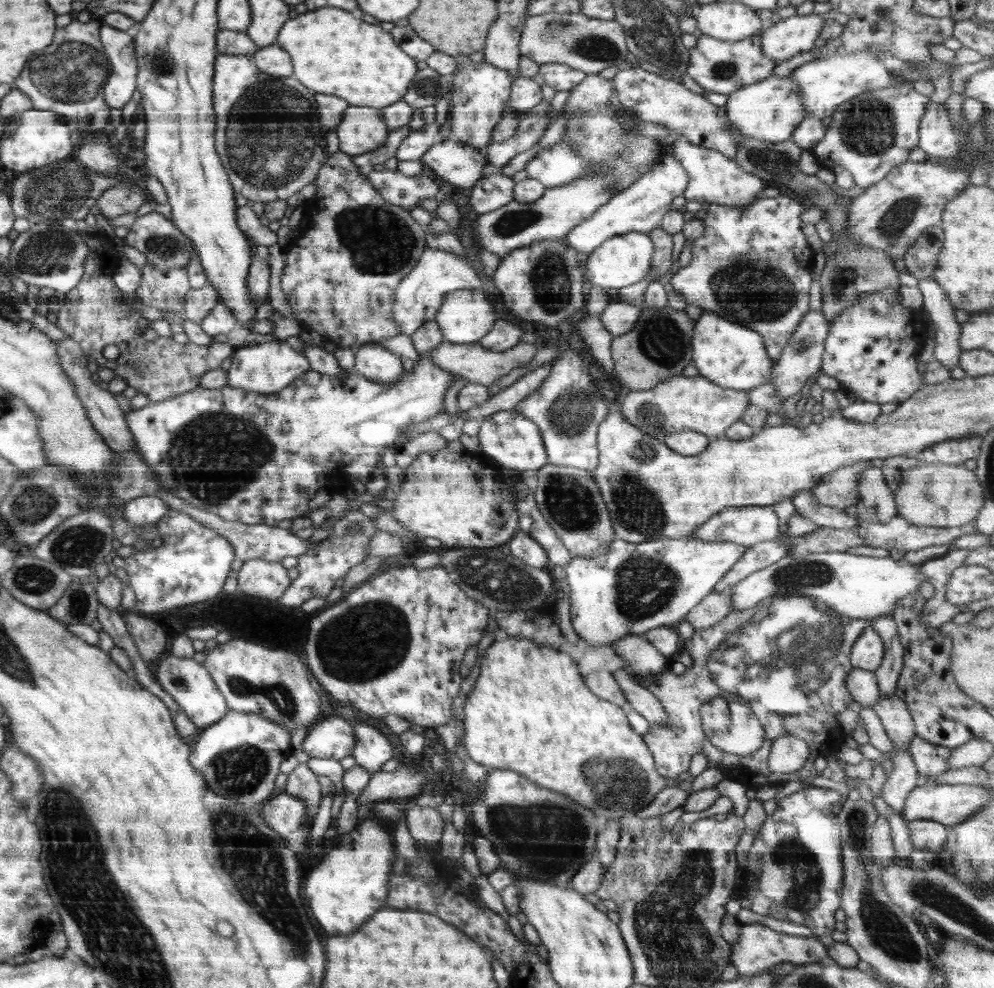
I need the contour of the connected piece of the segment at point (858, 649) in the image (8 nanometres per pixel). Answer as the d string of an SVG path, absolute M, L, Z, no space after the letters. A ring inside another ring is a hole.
M868 622L864 631L854 641L849 658L853 668L876 671L882 663L884 653L883 640Z

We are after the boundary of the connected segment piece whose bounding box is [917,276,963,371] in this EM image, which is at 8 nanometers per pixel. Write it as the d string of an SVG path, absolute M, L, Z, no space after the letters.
M932 276L920 281L917 287L923 295L921 303L924 303L925 310L930 313L936 328L933 335L936 340L933 359L942 362L952 371L959 365L960 354L963 352L958 341L961 326L956 321L954 308Z

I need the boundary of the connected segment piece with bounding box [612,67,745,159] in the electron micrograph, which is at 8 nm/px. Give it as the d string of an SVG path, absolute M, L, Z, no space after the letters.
M640 67L619 70L612 80L621 104L634 112L641 121L664 124L672 134L685 136L690 144L716 150L726 158L733 159L736 156L745 134L730 123L724 105L715 106L706 95L690 91L683 83L664 79Z

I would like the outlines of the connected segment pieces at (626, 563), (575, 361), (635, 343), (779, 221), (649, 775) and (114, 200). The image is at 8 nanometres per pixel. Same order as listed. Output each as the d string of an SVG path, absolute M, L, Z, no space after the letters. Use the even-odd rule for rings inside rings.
M656 538L654 541L630 543L621 539L611 540L606 553L598 555L572 555L566 563L566 580L570 592L571 625L575 633L586 643L594 647L610 647L614 650L614 641L632 633L643 635L659 626L675 627L685 620L688 612L705 596L714 591L714 586L722 580L722 576L740 560L740 556L749 550L744 544L716 540L688 540L682 538Z
M564 351L552 363L548 377L538 386L538 391L524 398L513 410L530 418L538 426L547 463L593 471L598 466L599 458L596 432L600 422L607 417L614 405L598 390L586 361L581 351Z
M668 305L642 307L632 330L623 336L614 337L611 343L617 383L626 391L650 390L666 378L682 375L684 368L692 364L694 328L695 320L690 319L685 311L674 310Z
M786 194L758 198L742 209L710 203L700 216L704 223L704 233L691 241L692 262L688 266L679 267L669 281L674 291L682 295L688 305L714 312L733 324L758 332L774 364L780 359L784 346L797 330L800 321L810 311L809 291L813 282L811 268L816 246L806 240L800 219L800 214L809 207L808 203L798 202Z
M509 636L493 642L486 649L479 676L464 701L462 740L472 761L492 770L516 772L537 786L568 795L601 821L621 820L626 813L637 814L649 806L664 788L675 786L677 782L658 774L644 736L630 727L625 711L598 698L582 678L578 663L559 648L539 645L522 637Z
M135 183L129 186L116 186L104 191L98 200L96 206L100 212L107 218L122 216L129 212L136 212L143 202L147 202L147 196Z

